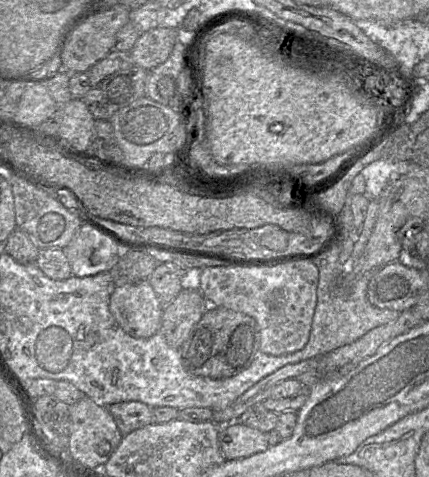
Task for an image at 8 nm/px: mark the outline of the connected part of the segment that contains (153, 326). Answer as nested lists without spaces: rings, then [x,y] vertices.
[[[145,279],[116,286],[110,295],[109,310],[126,333],[148,338],[160,330],[164,306]]]

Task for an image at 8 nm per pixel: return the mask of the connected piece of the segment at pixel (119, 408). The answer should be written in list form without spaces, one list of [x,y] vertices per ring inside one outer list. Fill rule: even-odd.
[[[138,401],[113,403],[107,409],[123,436],[154,423],[153,408]]]

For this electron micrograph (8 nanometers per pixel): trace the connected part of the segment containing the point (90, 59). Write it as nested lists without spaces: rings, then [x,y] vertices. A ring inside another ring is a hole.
[[[116,5],[100,11],[77,27],[68,39],[63,52],[66,72],[82,73],[88,71],[112,52],[115,49],[118,32],[130,21],[131,11],[127,6]]]

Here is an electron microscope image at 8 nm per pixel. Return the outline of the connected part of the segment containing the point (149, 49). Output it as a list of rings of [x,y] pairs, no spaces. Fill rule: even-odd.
[[[156,27],[141,34],[129,51],[132,64],[151,70],[164,63],[179,40],[179,28]]]

